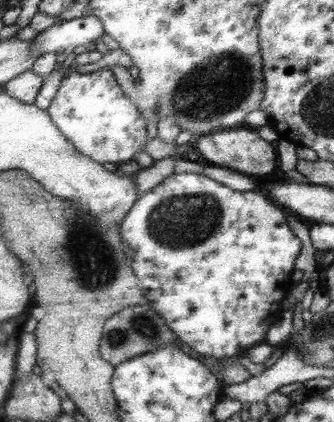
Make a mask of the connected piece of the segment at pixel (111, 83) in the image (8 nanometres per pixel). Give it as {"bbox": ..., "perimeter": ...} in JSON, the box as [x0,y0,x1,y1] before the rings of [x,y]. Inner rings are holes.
{"bbox":[49,67,147,164],"perimeter":[[[108,67],[86,74],[73,71],[63,79],[49,111],[59,129],[76,147],[77,153],[101,164],[128,164],[147,143],[147,121],[138,107],[123,95]]]}

